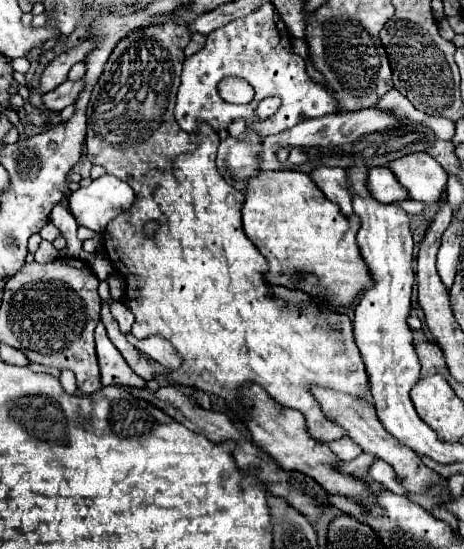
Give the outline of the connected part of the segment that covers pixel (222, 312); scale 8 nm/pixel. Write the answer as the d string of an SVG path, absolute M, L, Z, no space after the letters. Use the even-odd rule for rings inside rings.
M169 21L169 25L149 25L147 29L139 29L135 33L129 33L113 49L113 53L111 53L109 61L105 63L105 69L103 69L97 85L93 87L93 93L91 93L91 99L89 99L89 105L87 105L87 141L85 141L87 159L93 165L105 167L109 175L115 175L115 177L123 179L135 191L135 203L125 213L117 215L113 221L109 221L109 225L105 229L107 243L103 243L105 251L109 255L113 253L113 257L115 257L115 269L123 275L123 279L127 283L125 305L133 311L133 315L137 319L131 333L137 339L143 339L143 337L149 337L149 335L161 335L161 337L169 339L177 347L177 351L183 357L183 365L177 371L171 373L169 379L173 383L195 387L195 389L203 389L205 393L217 393L233 409L237 407L239 387L245 385L245 383L259 383L277 403L281 403L283 407L299 409L305 415L305 419L307 419L307 431L309 431L309 435L313 439L319 439L319 441L341 439L341 435L345 435L345 431L339 425L335 425L333 421L329 421L329 419L323 417L319 403L309 393L309 385L313 383L313 385L319 385L319 387L343 391L343 393L349 393L349 395L355 395L355 397L367 397L367 373L365 373L365 365L361 361L359 349L357 349L353 333L351 333L351 319L347 315L321 313L315 307L315 303L311 301L311 297L307 293L303 293L303 291L293 291L293 289L287 289L287 287L265 283L263 275L267 271L267 261L265 261L265 257L261 257L261 253L257 251L257 247L245 237L245 231L243 231L243 225L241 225L241 205L245 203L245 195L239 193L239 191L235 191L231 185L227 185L223 181L223 177L219 175L217 167L215 167L215 155L217 155L217 147L219 147L219 135L213 131L213 127L209 123L203 123L195 133L187 133L187 131L183 131L177 125L175 115L173 115L175 95L177 95L177 89L179 89L179 77L181 77L181 65L185 61L183 49L191 41L191 37L193 37L193 33L189 33L187 25L173 25L173 21ZM145 221L157 221L161 225L161 229L157 229L157 237L145 237Z

